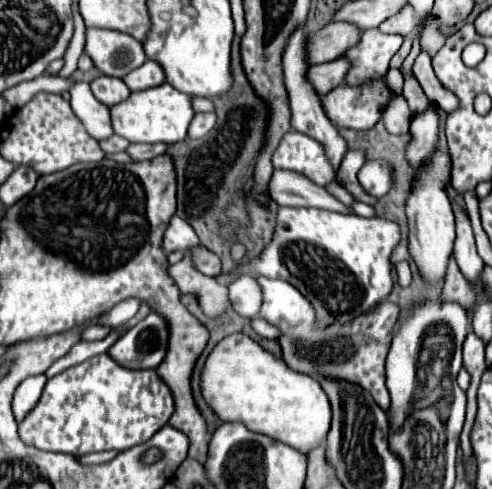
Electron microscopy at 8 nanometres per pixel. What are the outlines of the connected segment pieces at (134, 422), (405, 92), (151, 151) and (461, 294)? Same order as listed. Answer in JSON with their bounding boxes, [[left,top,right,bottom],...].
[[18,354,174,456],[401,29,430,114],[126,144,168,162],[444,258,472,310]]

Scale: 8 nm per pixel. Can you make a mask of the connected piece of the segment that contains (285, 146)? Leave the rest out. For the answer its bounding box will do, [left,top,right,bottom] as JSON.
[272,130,336,186]

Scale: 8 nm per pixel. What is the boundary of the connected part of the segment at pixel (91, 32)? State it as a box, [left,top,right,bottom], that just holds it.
[86,28,146,78]

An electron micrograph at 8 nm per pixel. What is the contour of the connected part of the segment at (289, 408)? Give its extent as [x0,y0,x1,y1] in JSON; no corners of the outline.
[202,334,332,454]

